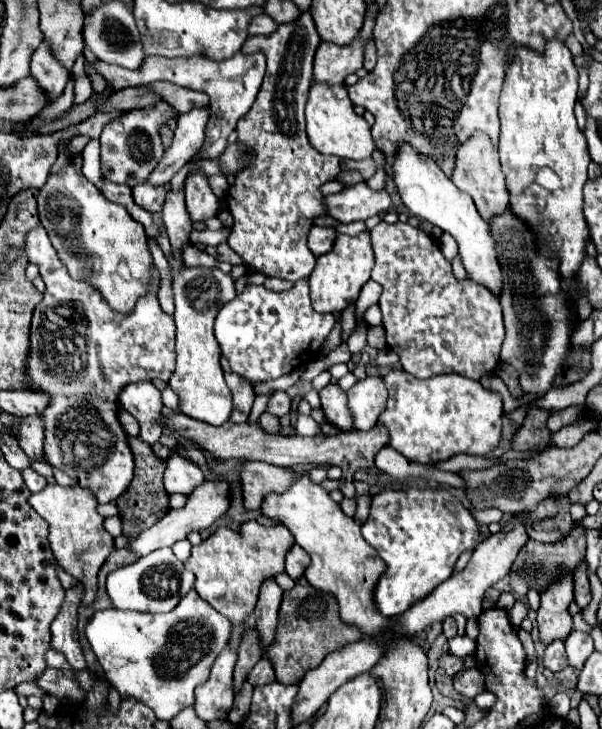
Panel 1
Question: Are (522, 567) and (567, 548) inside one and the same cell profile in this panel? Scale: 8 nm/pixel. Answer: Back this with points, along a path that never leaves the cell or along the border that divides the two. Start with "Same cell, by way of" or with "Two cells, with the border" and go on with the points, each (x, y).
Same cell, by way of (543, 555)

